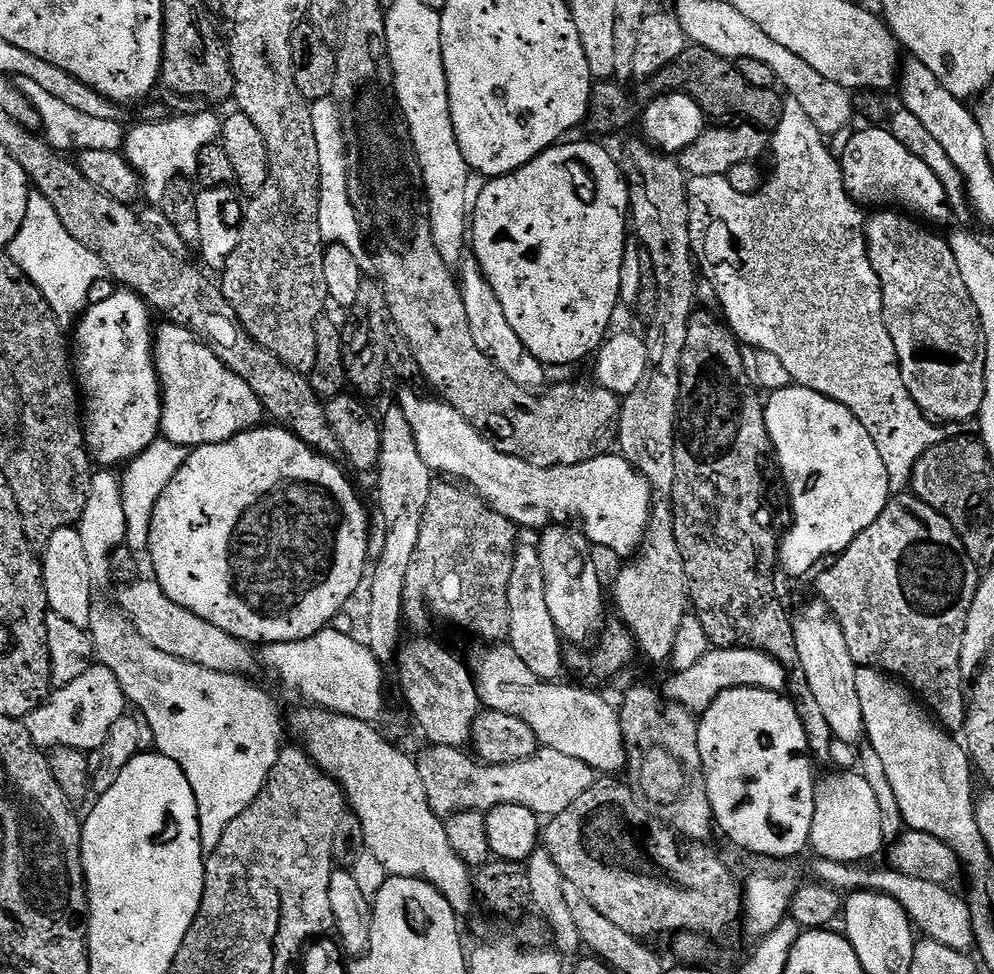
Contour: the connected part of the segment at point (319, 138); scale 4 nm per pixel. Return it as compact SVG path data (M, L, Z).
M314 100L310 104L314 142L318 144L318 170L320 171L320 197L318 198L318 226L320 234L328 244L340 244L358 262L361 273L373 271L374 260L364 249L365 233L360 227L360 218L348 197L348 153L344 142L344 133L340 131L340 112L335 100Z

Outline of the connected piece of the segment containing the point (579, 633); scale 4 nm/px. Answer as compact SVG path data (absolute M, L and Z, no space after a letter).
M549 526L543 529L541 536L544 537L538 541L542 578L546 578L546 607L550 609L550 618L554 618L561 641L591 645L605 623L606 588L590 555L588 541L580 534L571 536L568 530L564 526Z

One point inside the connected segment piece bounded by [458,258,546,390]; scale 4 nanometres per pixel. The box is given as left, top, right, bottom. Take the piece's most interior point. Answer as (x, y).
(492, 333)

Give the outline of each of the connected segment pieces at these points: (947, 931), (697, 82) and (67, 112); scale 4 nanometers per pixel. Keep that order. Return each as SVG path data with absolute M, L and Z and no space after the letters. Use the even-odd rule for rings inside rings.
M817 859L812 872L821 885L832 888L841 894L853 892L881 892L894 898L906 910L917 929L924 931L927 939L938 942L942 946L950 946L950 950L965 954L973 951L976 936L972 932L972 919L967 899L963 895L955 896L951 887L934 882L922 882L922 878L910 878L901 872L885 868L882 872L871 872L868 866L860 864L843 864L833 860Z
M688 46L672 64L666 65L655 76L637 84L636 101L634 97L628 96L627 90L624 89L627 87L623 83L593 83L586 128L597 132L600 136L612 136L615 132L624 132L635 120L637 123L642 106L651 104L658 94L667 92L684 92L694 102L698 102L705 117L712 122L739 122L765 130L775 130L778 122L782 122L785 97L776 88L750 86L750 82L742 78L733 61L720 57L708 49Z
M29 80L19 81L18 87L20 93L35 106L40 115L43 139L53 148L65 153L71 152L68 154L88 150L120 152L122 149L124 159L140 175L143 199L152 206L159 205L160 199L166 194L166 186L181 178L195 177L198 154L202 154L202 146L217 143L220 138L221 117L216 117L212 112L200 112L197 116L176 116L173 120L162 118L143 122L137 128L130 129L124 140L125 125L121 121L86 118L86 114L70 110L70 106L58 102L58 98L46 94L46 90Z

